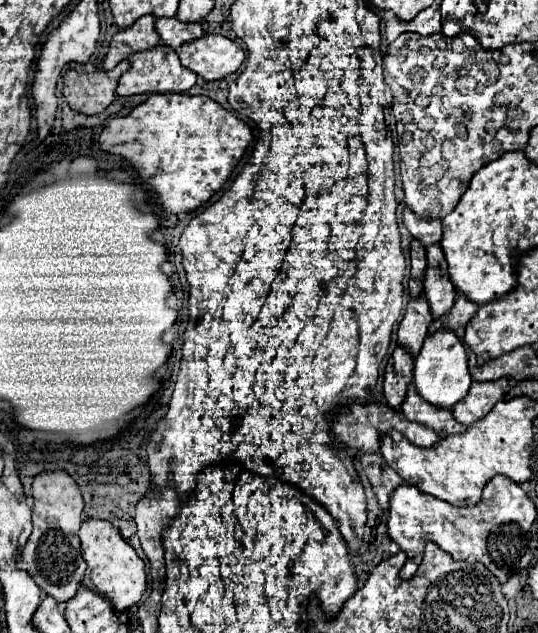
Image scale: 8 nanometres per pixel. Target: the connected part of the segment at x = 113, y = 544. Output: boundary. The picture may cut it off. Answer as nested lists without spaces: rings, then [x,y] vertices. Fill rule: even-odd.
[[[86,518],[78,532],[82,540],[82,556],[88,564],[84,574],[84,586],[90,590],[96,590],[100,596],[106,596],[114,610],[122,612],[136,604],[140,596],[146,590],[146,572],[144,572],[144,560],[138,556],[138,552],[122,538],[120,530],[114,528],[106,520],[98,518]]]

